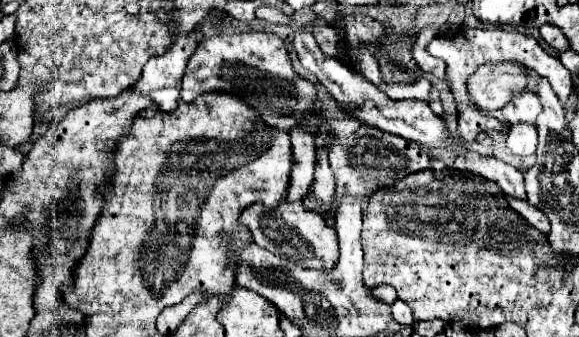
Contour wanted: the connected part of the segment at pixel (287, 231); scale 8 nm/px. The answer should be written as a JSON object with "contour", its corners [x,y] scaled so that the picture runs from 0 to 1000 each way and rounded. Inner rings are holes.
{"contour":[[[491,591],[491,602],[477,614],[477,626],[463,626],[463,614],[449,614],[449,608],[428,614],[428,626],[421,626],[415,656],[435,674],[435,703],[442,727],[470,745],[473,757],[487,757],[487,769],[518,780],[525,769],[549,763],[560,786],[560,804],[573,804],[584,780],[587,745],[584,745],[580,685],[573,685],[573,674],[566,674],[566,662],[553,638],[539,638],[535,626],[525,626],[525,614],[518,614],[518,596],[497,602]]]}

